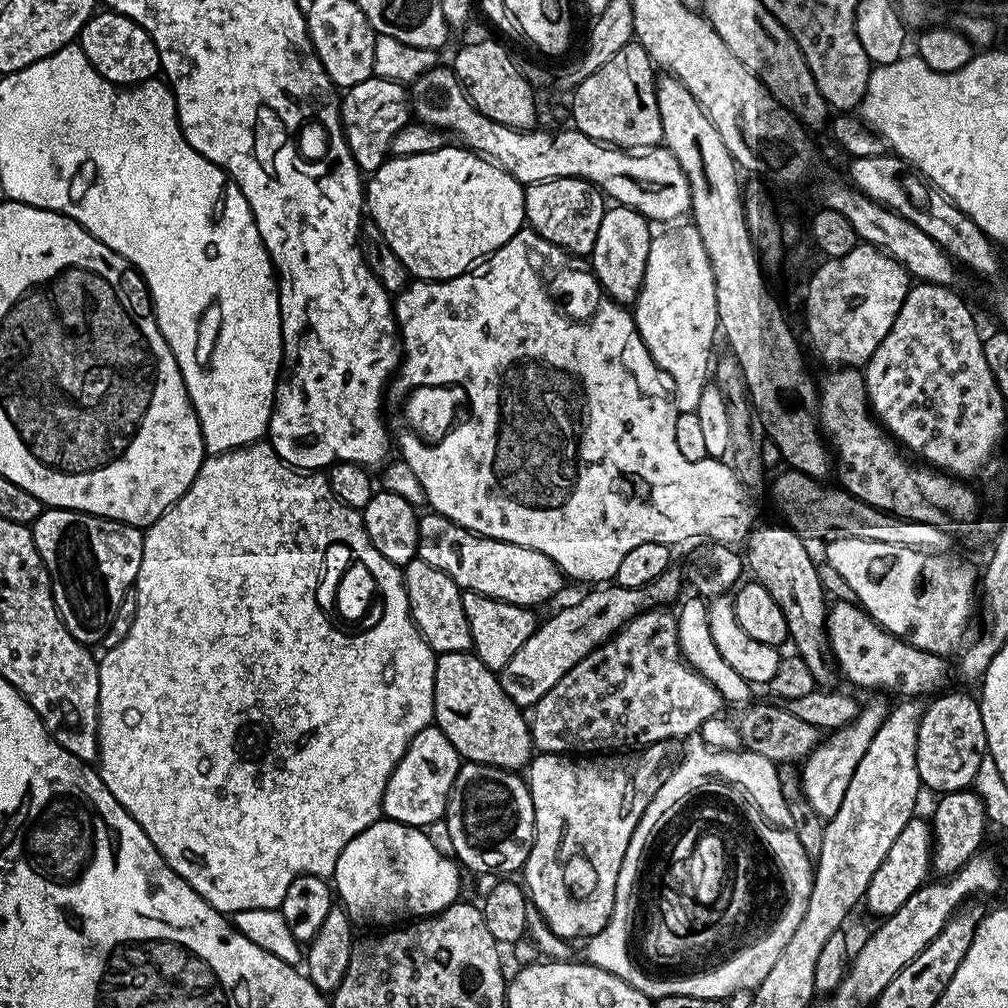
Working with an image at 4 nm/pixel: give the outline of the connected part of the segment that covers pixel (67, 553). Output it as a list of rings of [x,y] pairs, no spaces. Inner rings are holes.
[[[49,507],[30,527],[34,546],[52,581],[52,597],[66,630],[79,644],[99,645],[118,614],[118,606],[122,606],[122,598],[136,583],[138,566],[142,566],[144,532],[121,520]]]

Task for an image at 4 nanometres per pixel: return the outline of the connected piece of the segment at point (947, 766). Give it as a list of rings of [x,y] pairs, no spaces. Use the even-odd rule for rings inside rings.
[[[948,692],[945,696],[937,695],[931,705],[925,707],[918,728],[918,774],[920,783],[935,794],[962,792],[973,787],[973,780],[988,750],[986,726],[982,726],[982,710],[975,695],[967,696],[964,692]]]

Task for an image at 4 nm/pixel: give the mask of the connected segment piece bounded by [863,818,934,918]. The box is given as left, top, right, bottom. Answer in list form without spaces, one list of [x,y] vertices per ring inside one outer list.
[[[913,818],[902,826],[902,834],[898,834],[898,838],[894,838],[894,846],[890,846],[890,854],[882,858],[882,866],[878,866],[878,870],[874,870],[874,878],[870,878],[863,903],[868,904],[869,910],[879,918],[895,914],[902,902],[906,902],[906,898],[910,898],[910,894],[914,894],[914,890],[921,888],[929,879],[934,855],[934,833],[931,823],[927,819],[920,819]]]

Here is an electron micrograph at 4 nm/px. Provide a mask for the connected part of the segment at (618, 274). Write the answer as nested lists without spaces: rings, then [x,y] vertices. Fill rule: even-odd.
[[[623,206],[609,207],[602,218],[602,226],[598,226],[598,242],[594,242],[590,267],[601,289],[617,304],[632,306],[639,296],[654,235],[653,229],[648,228],[651,228],[650,222],[644,215]]]

